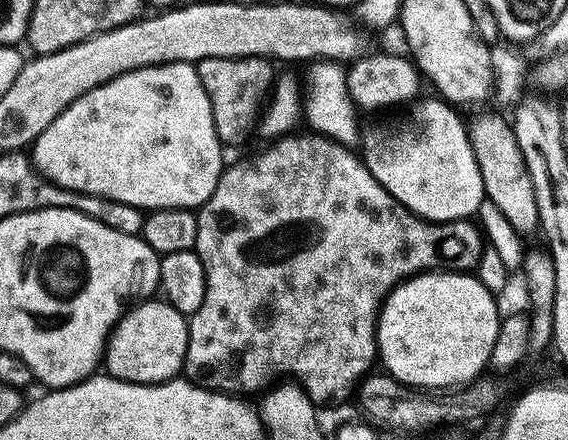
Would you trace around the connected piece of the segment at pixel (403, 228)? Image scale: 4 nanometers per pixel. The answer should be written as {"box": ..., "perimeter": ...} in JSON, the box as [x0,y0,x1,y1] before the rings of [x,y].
{"box":[183,131,485,407],"perimeter":[[[291,131],[284,136],[274,138],[268,149],[239,161],[236,165],[228,164],[219,176],[213,195],[197,210],[197,243],[194,251],[205,267],[205,299],[201,307],[190,314],[187,322],[189,343],[185,351],[183,373],[186,380],[216,393],[232,395],[251,395],[254,389],[266,391],[280,379],[290,379],[307,392],[309,399],[317,407],[331,405],[334,401],[343,401],[358,390],[364,377],[372,372],[371,364],[377,361],[377,342],[375,331],[379,324],[379,310],[388,293],[409,277],[420,273],[435,271],[442,267],[447,271],[471,271],[478,263],[479,256],[485,249],[485,237],[480,226],[474,220],[466,221],[424,221],[415,213],[410,213],[367,169],[367,165],[358,156],[355,157],[348,146],[320,133]]]}

